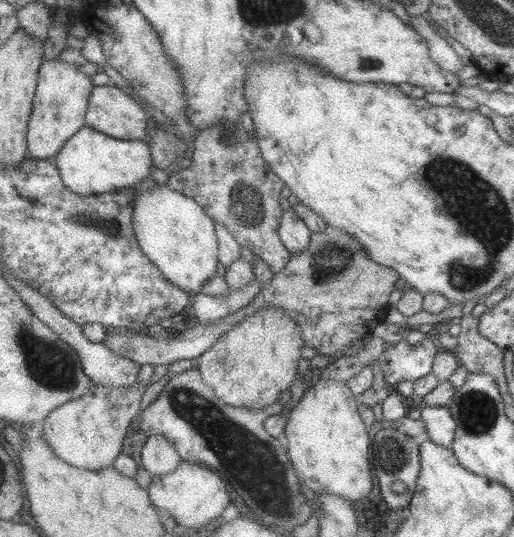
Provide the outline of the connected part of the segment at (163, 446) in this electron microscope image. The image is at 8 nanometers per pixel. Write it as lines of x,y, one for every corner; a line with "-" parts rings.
161,435
148,436
143,444
141,466
153,477
172,472
181,460
173,445

